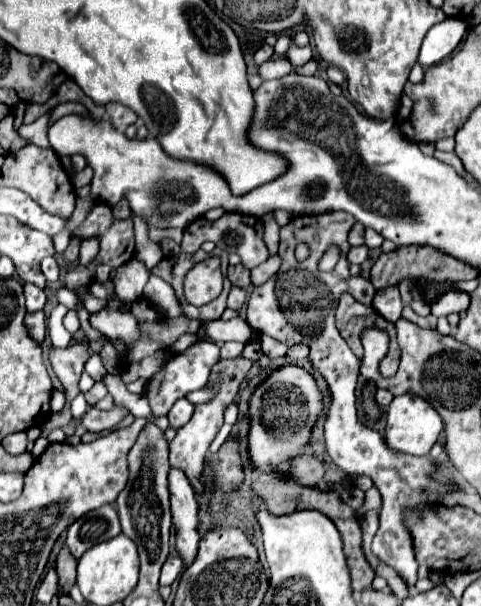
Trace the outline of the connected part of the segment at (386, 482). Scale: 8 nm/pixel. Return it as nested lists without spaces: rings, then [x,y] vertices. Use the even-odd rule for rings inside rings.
[[[345,211],[321,213],[321,215],[303,215],[295,217],[289,225],[281,229],[281,247],[295,247],[297,243],[309,245],[309,257],[305,261],[297,261],[295,255],[279,255],[281,267],[279,271],[261,287],[255,287],[247,301],[247,323],[263,335],[269,335],[285,345],[303,343],[309,347],[309,361],[315,371],[319,371],[331,395],[331,407],[325,415],[325,443],[331,459],[347,473],[347,475],[367,475],[373,479],[375,487],[383,497],[383,507],[379,511],[379,531],[373,539],[373,551],[387,565],[395,567],[407,579],[409,589],[415,587],[417,581],[417,559],[413,535],[405,521],[405,509],[411,509],[421,517],[423,509],[443,505],[441,497],[451,493],[453,489],[463,491],[461,485],[447,485],[433,479],[433,471],[437,461],[429,455],[419,459],[403,459],[403,455],[395,455],[395,451],[387,451],[383,437],[357,421],[355,409],[355,385],[359,377],[361,361],[347,347],[345,339],[339,335],[335,327],[335,307],[343,293],[353,295],[359,303],[371,305],[375,297],[375,287],[367,279],[351,279],[349,261],[347,261],[347,235],[355,223],[355,217]],[[331,247],[339,247],[337,273],[319,271],[317,263],[323,253]]]

